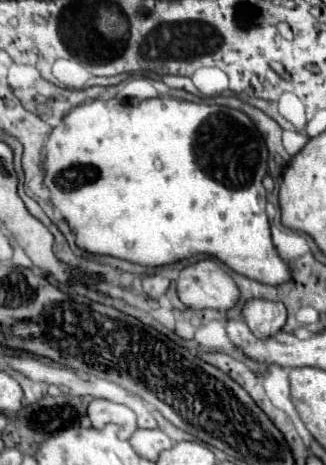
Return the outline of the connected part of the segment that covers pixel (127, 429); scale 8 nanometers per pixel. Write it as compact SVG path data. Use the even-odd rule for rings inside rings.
M92 399L88 405L88 417L94 427L104 427L106 423L120 425L120 439L128 439L136 431L136 415L126 405L118 405L106 399Z

